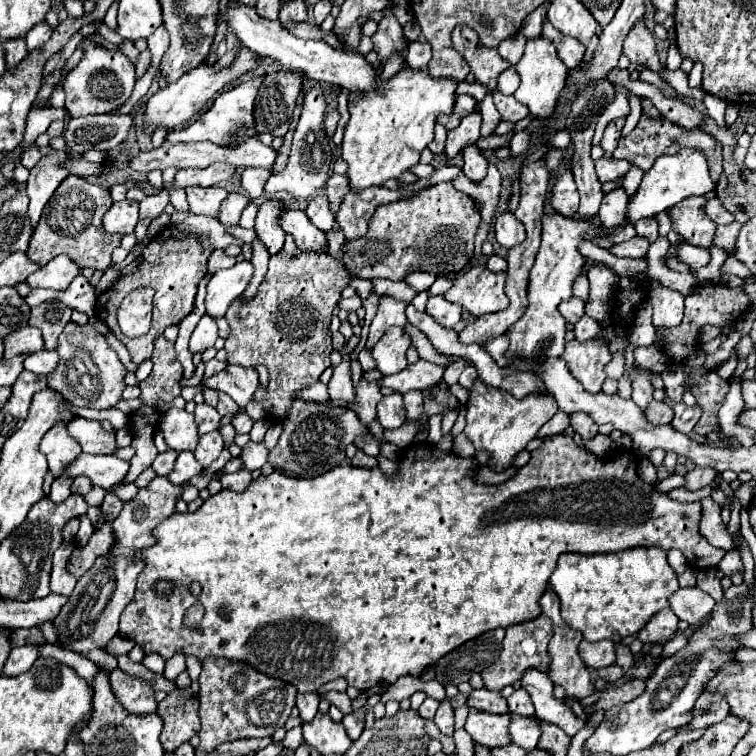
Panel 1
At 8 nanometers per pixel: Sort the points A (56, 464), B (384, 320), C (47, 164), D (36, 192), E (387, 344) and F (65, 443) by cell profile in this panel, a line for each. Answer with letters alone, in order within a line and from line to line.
A F
B
C D
E

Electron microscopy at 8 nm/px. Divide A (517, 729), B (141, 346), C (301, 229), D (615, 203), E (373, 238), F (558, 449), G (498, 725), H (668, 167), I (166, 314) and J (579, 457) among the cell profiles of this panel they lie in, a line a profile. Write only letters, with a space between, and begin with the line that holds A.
A
B I
C
D
E
F J
G
H

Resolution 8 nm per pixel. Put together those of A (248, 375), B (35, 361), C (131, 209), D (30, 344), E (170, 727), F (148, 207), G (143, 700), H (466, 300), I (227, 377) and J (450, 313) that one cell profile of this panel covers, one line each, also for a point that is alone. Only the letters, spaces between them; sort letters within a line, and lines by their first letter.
A I
B
C
D
E
F
G
H
J

